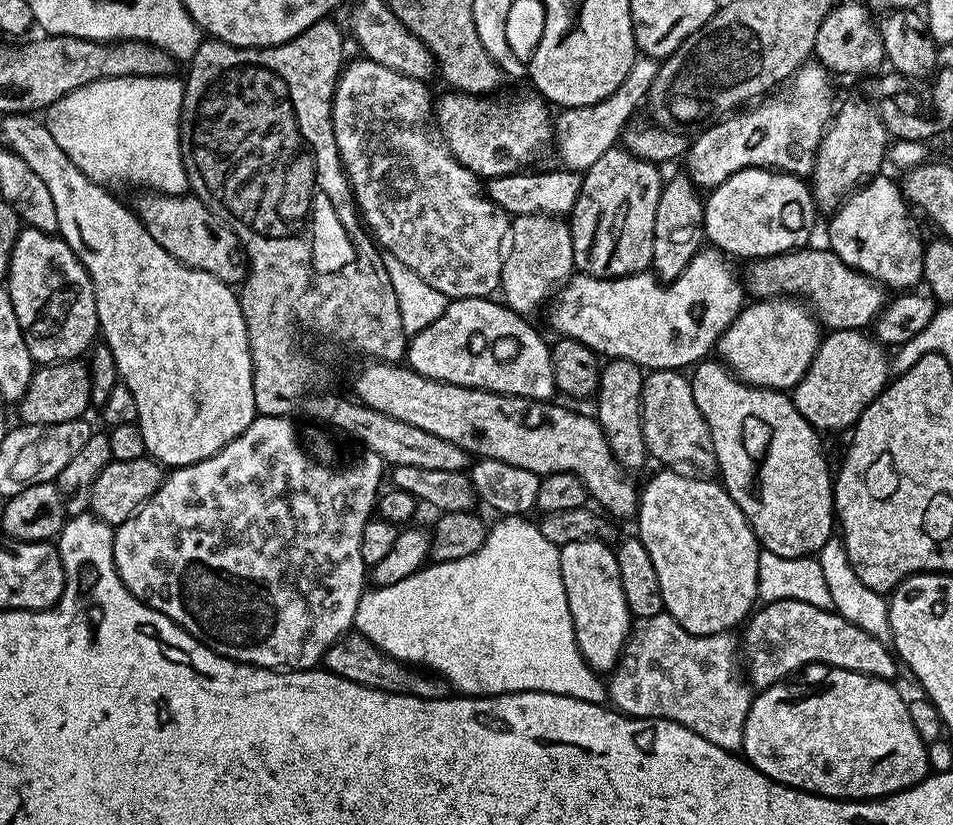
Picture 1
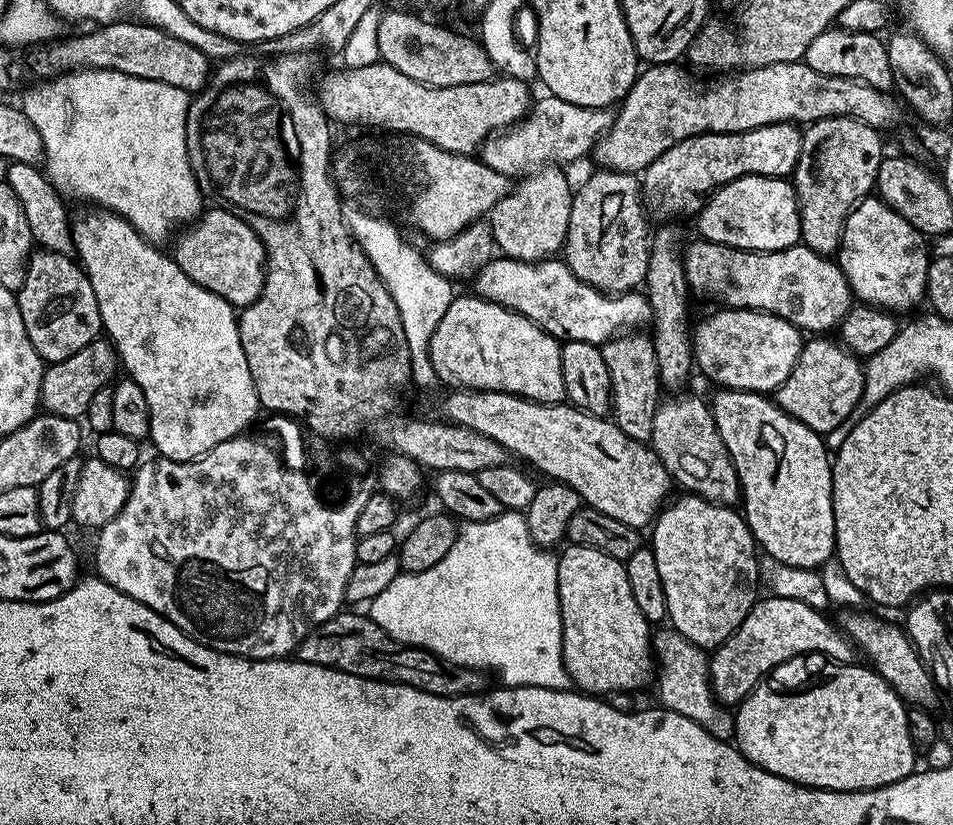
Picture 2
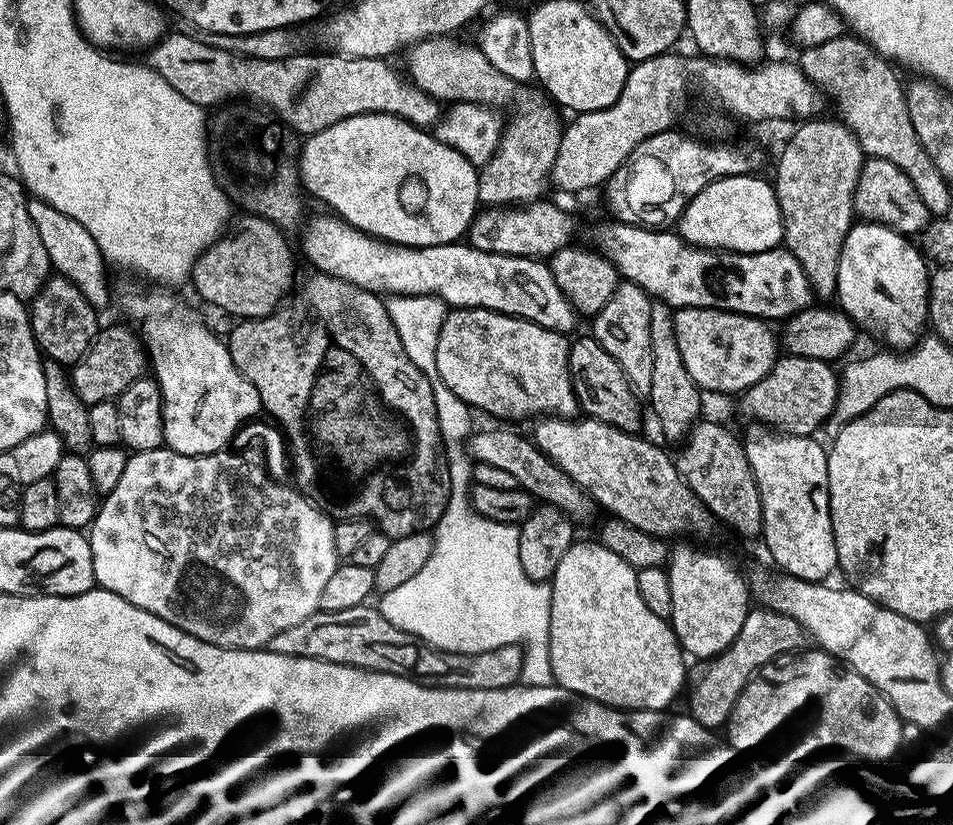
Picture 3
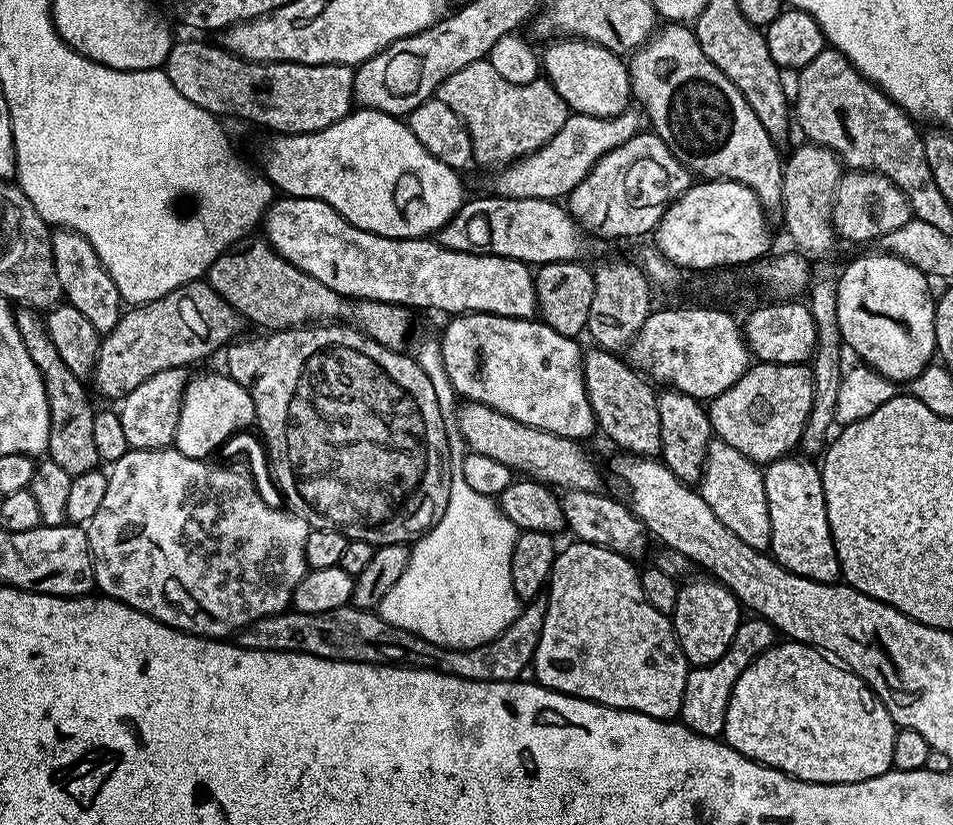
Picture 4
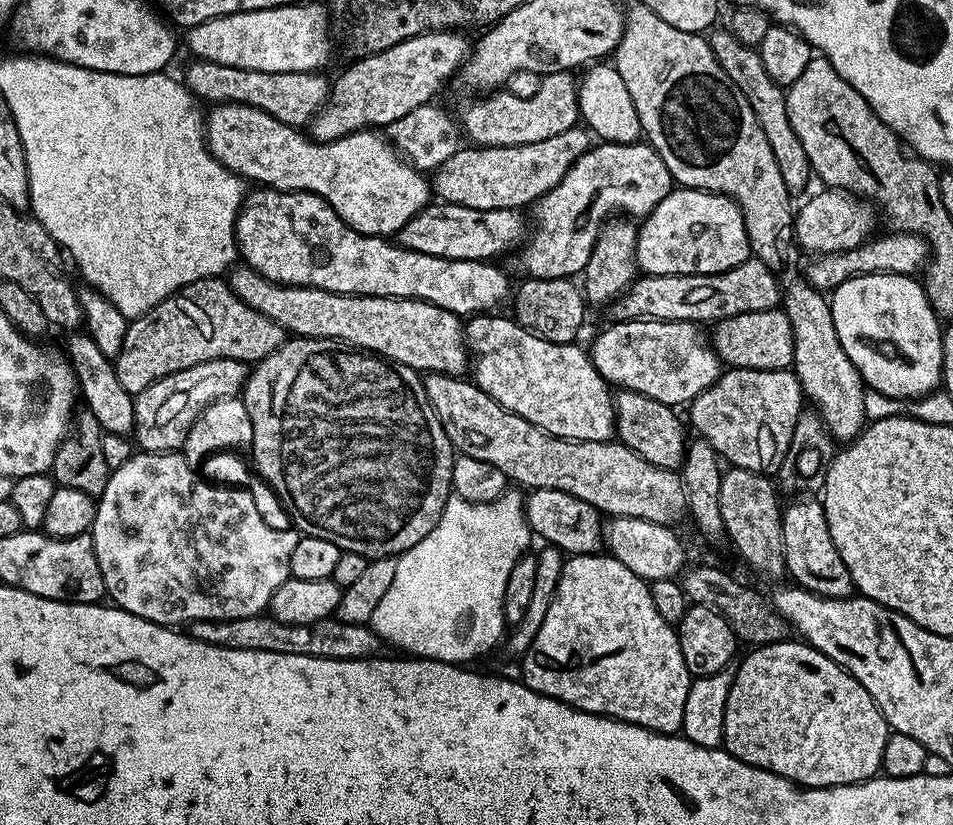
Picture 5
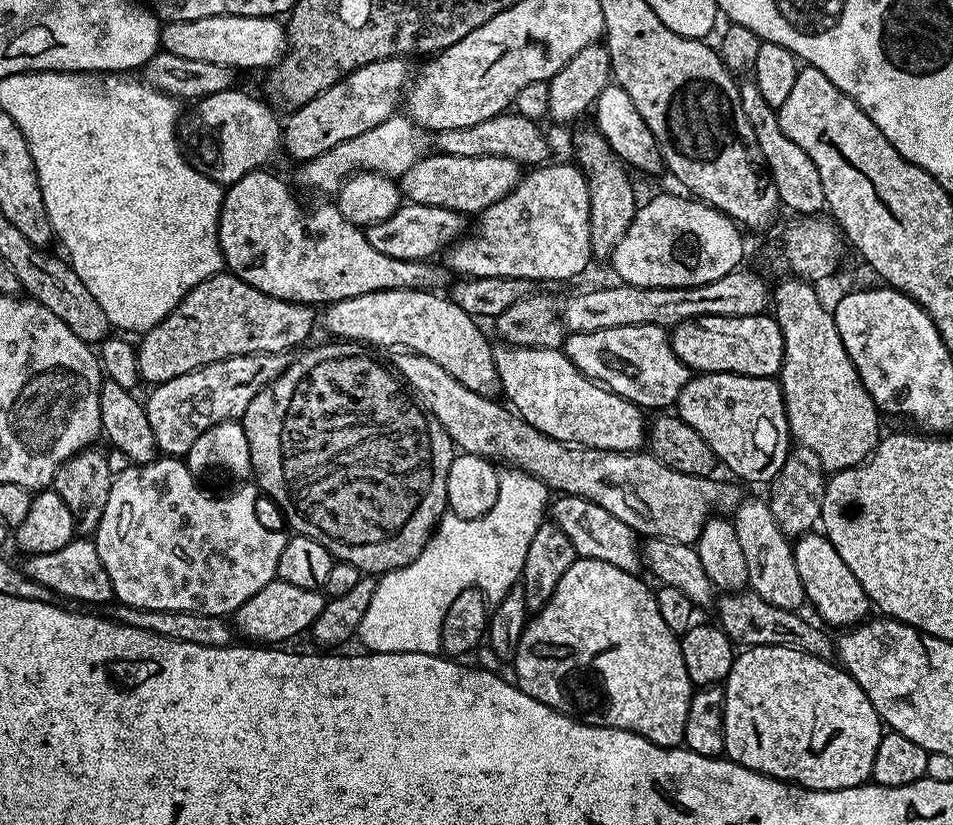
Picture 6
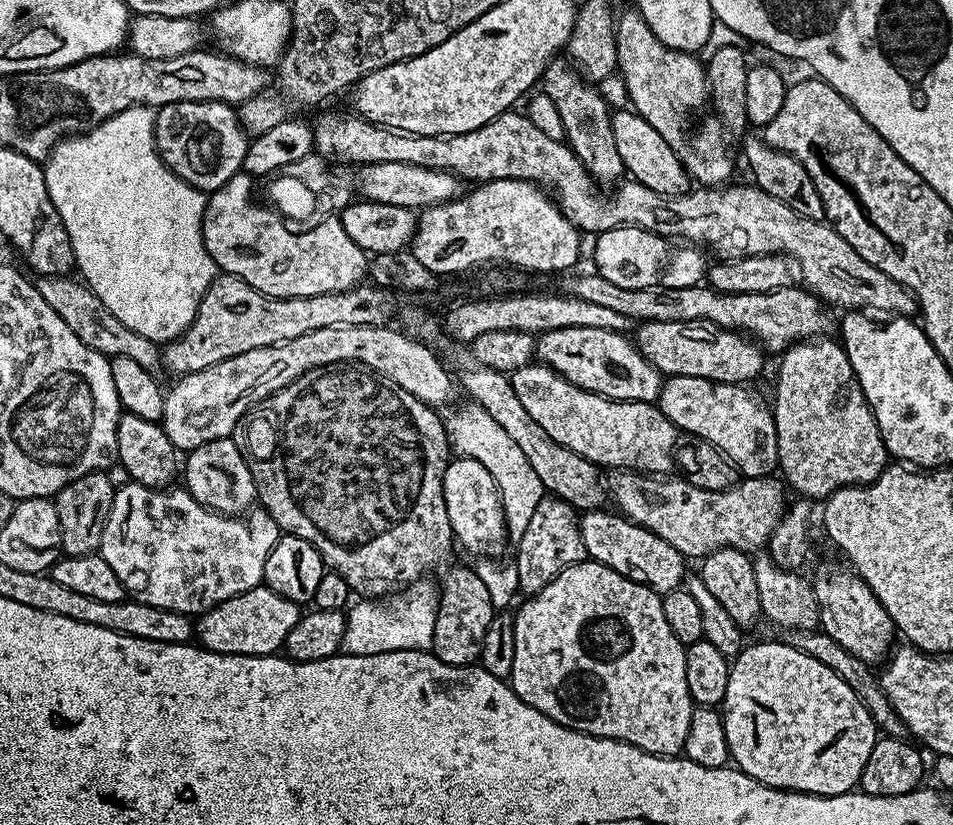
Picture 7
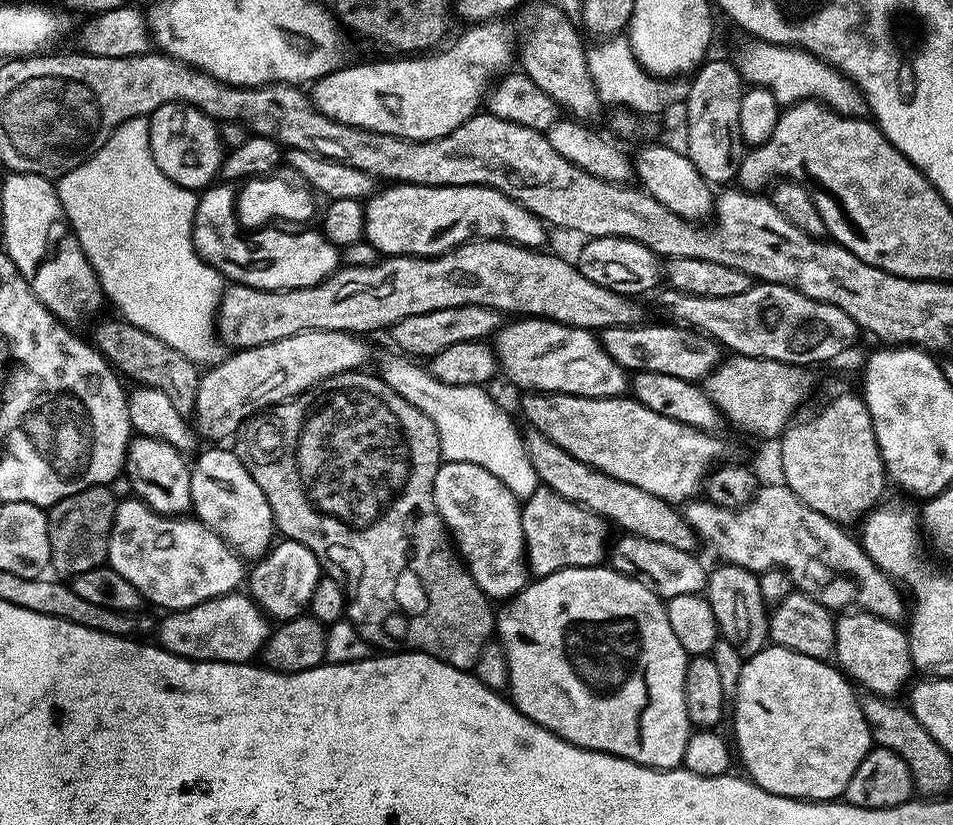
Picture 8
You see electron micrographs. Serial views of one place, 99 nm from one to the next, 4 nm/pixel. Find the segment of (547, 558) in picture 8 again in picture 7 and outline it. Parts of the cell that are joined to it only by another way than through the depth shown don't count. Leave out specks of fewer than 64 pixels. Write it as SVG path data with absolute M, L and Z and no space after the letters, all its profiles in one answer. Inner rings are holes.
M548 494L534 510L522 538L515 545L516 561L514 567L518 574L518 589L525 597L536 596L551 582L562 569L579 564L586 553L577 509L571 508L565 500Z

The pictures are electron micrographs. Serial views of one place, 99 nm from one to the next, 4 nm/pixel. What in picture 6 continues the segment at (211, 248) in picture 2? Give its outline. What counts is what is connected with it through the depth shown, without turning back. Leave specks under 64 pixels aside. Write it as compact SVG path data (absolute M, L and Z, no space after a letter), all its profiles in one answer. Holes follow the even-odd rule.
M395 288L394 290L382 290L370 294L358 294L354 298L335 300L327 305L322 312L322 328L329 332L329 337L339 338L344 342L363 342L365 345L373 344L376 348L400 349L405 352L417 352L430 362L438 362L450 378L458 378L466 390L474 390L474 394L482 394L489 398L501 395L500 379L498 378L498 366L494 344L484 337L484 332L479 328L477 317L471 316L461 306L455 304L447 295L436 290L423 288Z

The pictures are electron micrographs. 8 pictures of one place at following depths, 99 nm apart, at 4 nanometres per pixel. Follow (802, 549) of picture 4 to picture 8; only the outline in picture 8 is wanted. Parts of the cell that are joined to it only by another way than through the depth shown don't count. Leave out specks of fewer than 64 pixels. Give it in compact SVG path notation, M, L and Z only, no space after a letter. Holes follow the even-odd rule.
M851 611L845 616L835 617L834 660L840 671L848 677L849 681L859 685L864 692L873 692L876 696L889 698L895 697L897 695L895 692L903 693L909 683L908 675L913 675L914 672L907 631L899 623L884 620L869 612Z

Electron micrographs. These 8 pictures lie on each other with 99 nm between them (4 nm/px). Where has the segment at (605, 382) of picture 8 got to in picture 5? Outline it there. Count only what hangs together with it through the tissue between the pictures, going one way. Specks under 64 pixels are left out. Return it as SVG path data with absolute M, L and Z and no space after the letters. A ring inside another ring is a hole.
M621 320L612 322L605 332L596 336L596 341L590 347L592 365L598 374L609 385L625 392L646 394L646 398L654 398L663 404L673 406L687 405L702 390L706 390L715 382L722 371L722 361L716 355L709 337L703 327L691 322L662 322L661 320Z

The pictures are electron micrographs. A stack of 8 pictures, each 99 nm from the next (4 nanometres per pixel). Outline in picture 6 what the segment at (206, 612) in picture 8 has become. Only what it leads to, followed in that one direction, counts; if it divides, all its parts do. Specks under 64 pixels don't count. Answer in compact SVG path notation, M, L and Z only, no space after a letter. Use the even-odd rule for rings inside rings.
M279 578L270 581L254 598L248 598L238 606L234 613L234 628L237 633L245 636L245 641L255 642L260 646L280 646L283 640L292 640L311 629L314 618L322 614L326 597L319 588L303 588L293 586L290 582Z

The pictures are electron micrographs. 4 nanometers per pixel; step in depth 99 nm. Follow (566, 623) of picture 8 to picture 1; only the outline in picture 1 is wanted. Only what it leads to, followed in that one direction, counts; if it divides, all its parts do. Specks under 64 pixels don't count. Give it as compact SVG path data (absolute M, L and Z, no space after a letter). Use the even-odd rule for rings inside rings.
M583 540L560 548L562 586L566 586L576 645L584 661L597 674L611 673L616 667L634 623L632 612L626 606L626 594L622 594L616 553L606 545L604 540Z

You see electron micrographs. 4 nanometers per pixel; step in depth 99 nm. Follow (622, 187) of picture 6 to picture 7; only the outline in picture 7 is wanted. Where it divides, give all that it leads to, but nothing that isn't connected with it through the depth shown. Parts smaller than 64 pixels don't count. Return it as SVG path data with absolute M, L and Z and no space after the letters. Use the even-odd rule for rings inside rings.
M564 58L551 60L542 77L543 95L548 96L550 102L554 102L558 110L558 118L562 118L563 139L568 147L582 162L582 166L591 174L597 185L612 186L625 175L624 163L622 154L618 154L618 146L614 146L612 112L604 101L603 94L596 88L599 87L585 80L579 71Z

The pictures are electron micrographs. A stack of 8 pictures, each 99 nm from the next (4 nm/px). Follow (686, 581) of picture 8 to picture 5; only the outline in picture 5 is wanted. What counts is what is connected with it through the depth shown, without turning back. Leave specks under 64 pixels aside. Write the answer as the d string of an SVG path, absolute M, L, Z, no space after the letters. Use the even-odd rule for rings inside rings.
M534 488L524 496L524 513L528 527L532 529L537 537L544 539L545 545L560 549L565 554L574 556L591 556L599 553L604 538L604 524L602 514L590 502L582 502L574 494L566 494L562 490L550 490L549 488Z

